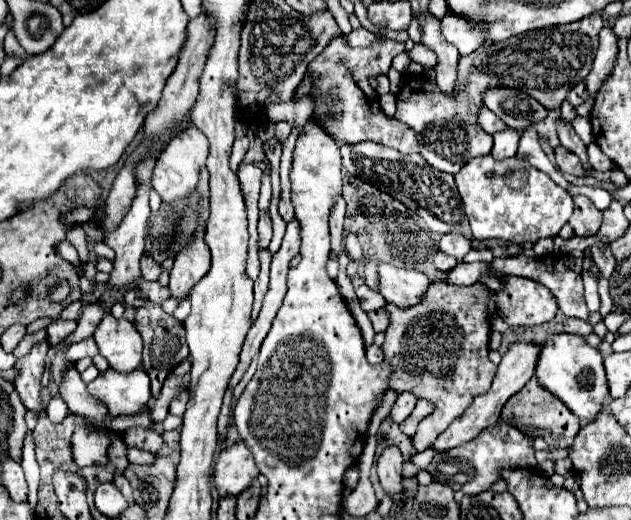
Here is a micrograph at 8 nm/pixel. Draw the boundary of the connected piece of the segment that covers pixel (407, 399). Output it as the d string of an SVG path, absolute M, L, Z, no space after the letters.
M411 392L399 394L399 398L397 398L397 402L395 402L393 410L391 410L391 420L393 422L403 422L413 412L415 404L417 404L417 396L415 394L411 394Z

